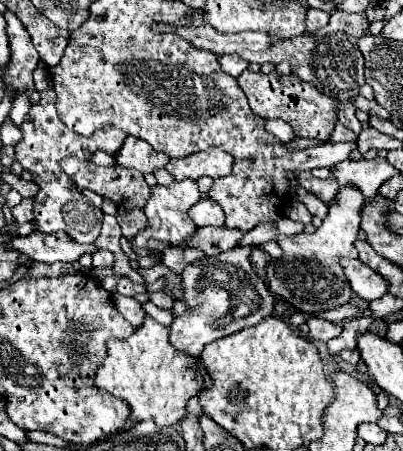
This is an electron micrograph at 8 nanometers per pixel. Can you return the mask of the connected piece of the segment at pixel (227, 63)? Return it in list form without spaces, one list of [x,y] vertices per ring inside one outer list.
[[[237,55],[221,57],[217,63],[219,63],[221,71],[223,71],[223,73],[227,73],[227,75],[231,75],[231,77],[239,77],[241,69],[247,69],[247,63],[245,63],[245,61],[241,61],[241,57],[237,57]]]

